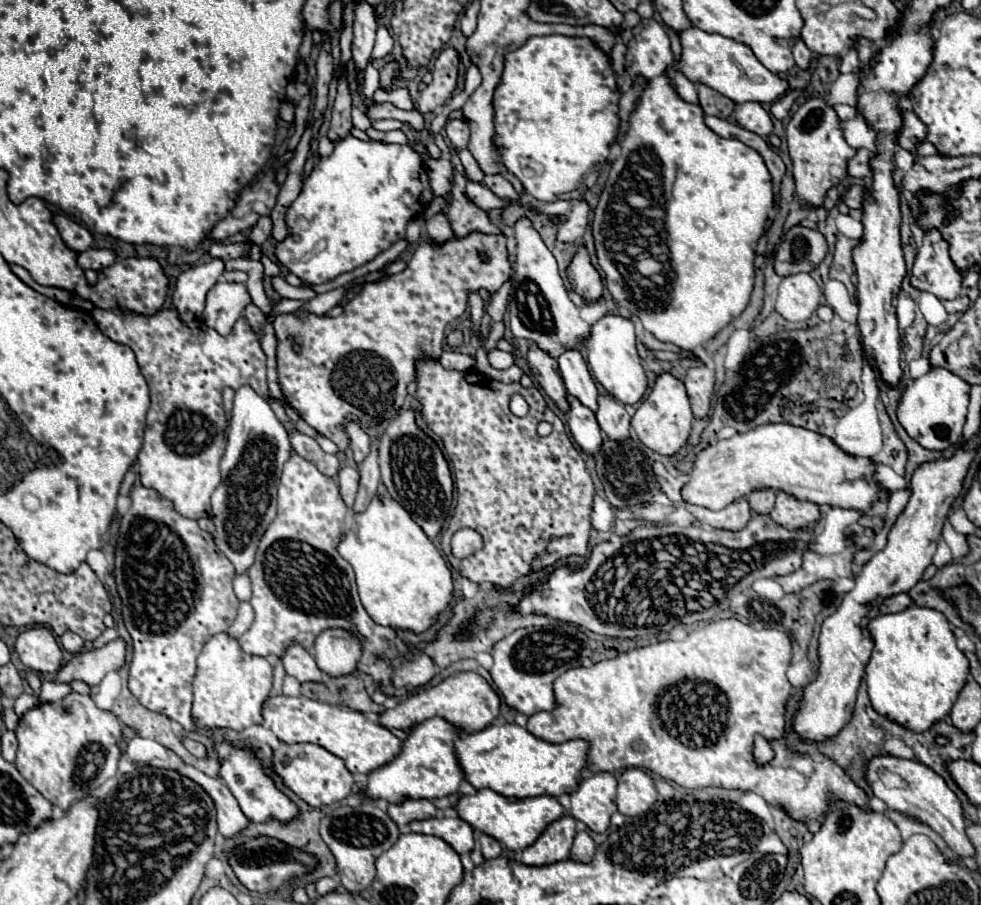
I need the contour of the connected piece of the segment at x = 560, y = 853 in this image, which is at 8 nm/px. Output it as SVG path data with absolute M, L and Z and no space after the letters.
M564 816L552 822L542 832L542 836L522 852L522 864L546 866L560 860L568 860L574 834L576 834L576 820L572 816Z

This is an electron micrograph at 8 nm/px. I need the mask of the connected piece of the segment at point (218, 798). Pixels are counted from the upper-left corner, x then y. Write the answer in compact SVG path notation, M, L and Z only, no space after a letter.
M168 750L168 758L160 760L154 758L148 762L154 768L164 768L164 770L176 770L182 776L190 778L192 782L196 782L198 786L202 786L206 790L206 794L210 794L214 806L216 806L216 822L218 822L218 832L226 838L236 836L240 830L244 830L248 826L248 818L242 814L238 800L232 796L232 792L228 790L228 786L220 780L220 778L210 778L200 770L194 770L194 766L186 766L172 750Z

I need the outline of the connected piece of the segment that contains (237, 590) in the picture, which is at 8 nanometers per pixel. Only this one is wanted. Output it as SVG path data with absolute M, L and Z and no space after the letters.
M240 574L234 578L234 594L240 602L248 600L252 596L252 590L250 590L250 580L246 574Z

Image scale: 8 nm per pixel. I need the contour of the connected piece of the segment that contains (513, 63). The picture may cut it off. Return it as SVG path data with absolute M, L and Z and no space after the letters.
M562 34L528 38L518 50L506 54L502 78L494 90L494 140L500 162L522 182L526 196L542 202L578 200L580 196L568 198L564 194L584 192L596 184L604 162L610 158L610 148L622 134L618 100L620 90L616 86L610 56L606 56L590 38Z

